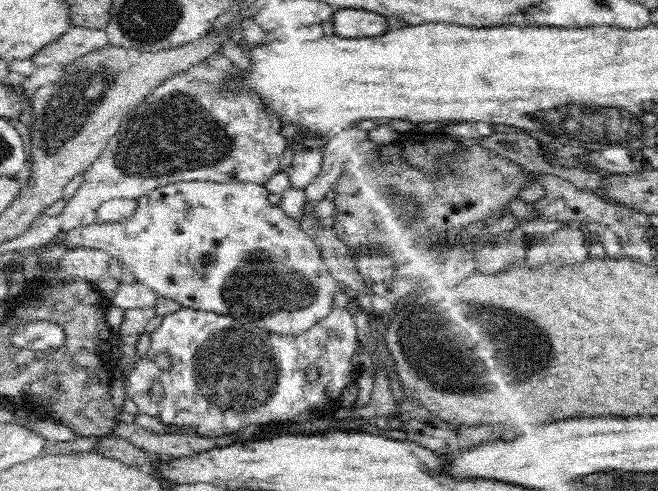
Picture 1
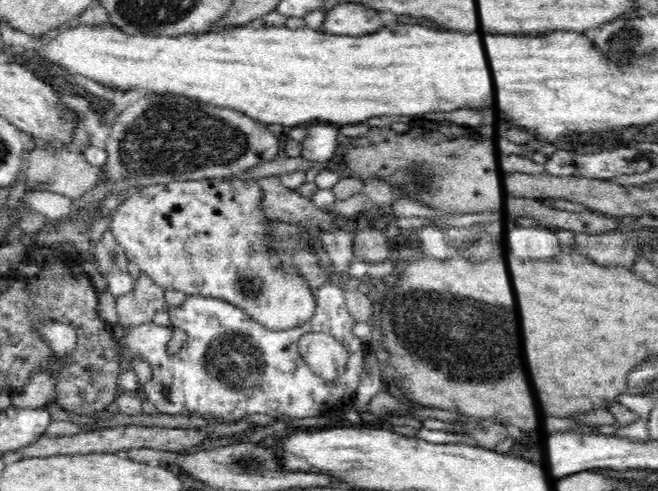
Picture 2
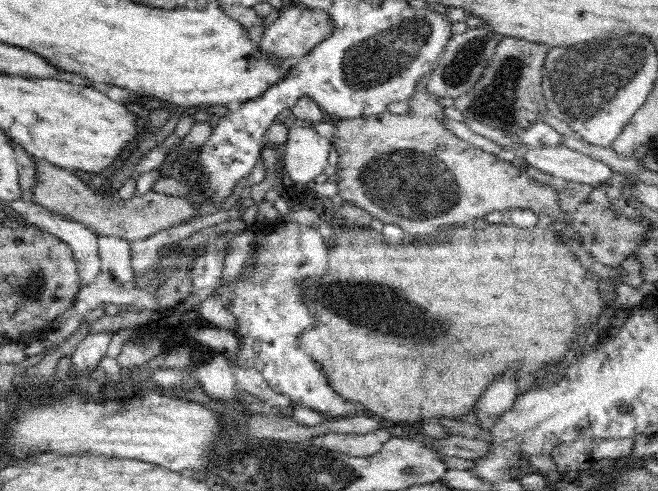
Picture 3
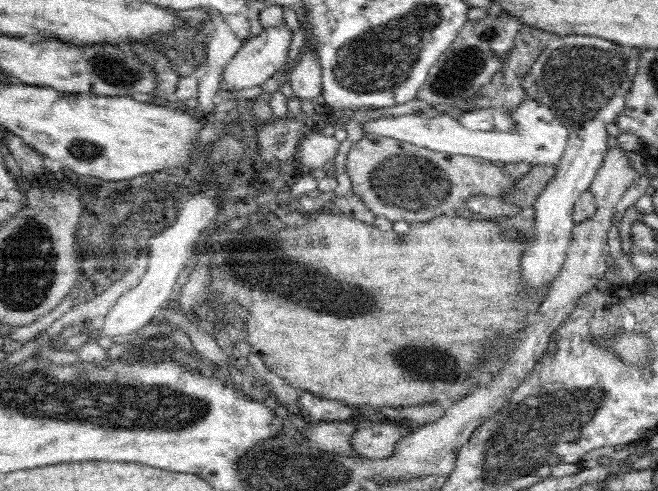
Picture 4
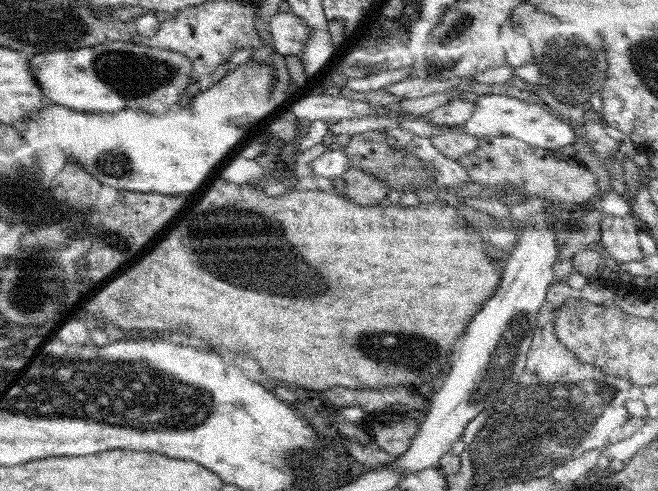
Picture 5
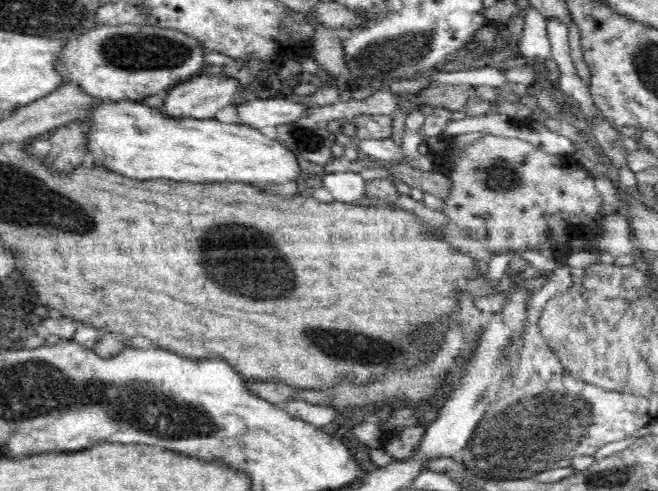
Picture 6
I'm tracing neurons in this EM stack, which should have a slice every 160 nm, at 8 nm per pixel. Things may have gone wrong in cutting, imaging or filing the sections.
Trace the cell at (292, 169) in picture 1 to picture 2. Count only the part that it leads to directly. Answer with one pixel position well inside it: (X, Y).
(320, 145)

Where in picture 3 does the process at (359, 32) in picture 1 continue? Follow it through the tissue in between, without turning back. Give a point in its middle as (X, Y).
(299, 30)

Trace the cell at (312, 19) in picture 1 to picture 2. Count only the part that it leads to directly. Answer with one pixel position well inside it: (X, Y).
(300, 2)

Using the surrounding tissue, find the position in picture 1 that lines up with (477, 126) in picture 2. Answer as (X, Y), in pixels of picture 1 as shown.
(463, 125)

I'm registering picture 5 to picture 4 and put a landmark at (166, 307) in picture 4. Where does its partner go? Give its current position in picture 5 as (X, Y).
(160, 295)

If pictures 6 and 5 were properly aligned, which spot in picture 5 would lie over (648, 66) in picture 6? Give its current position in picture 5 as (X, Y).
(647, 59)

